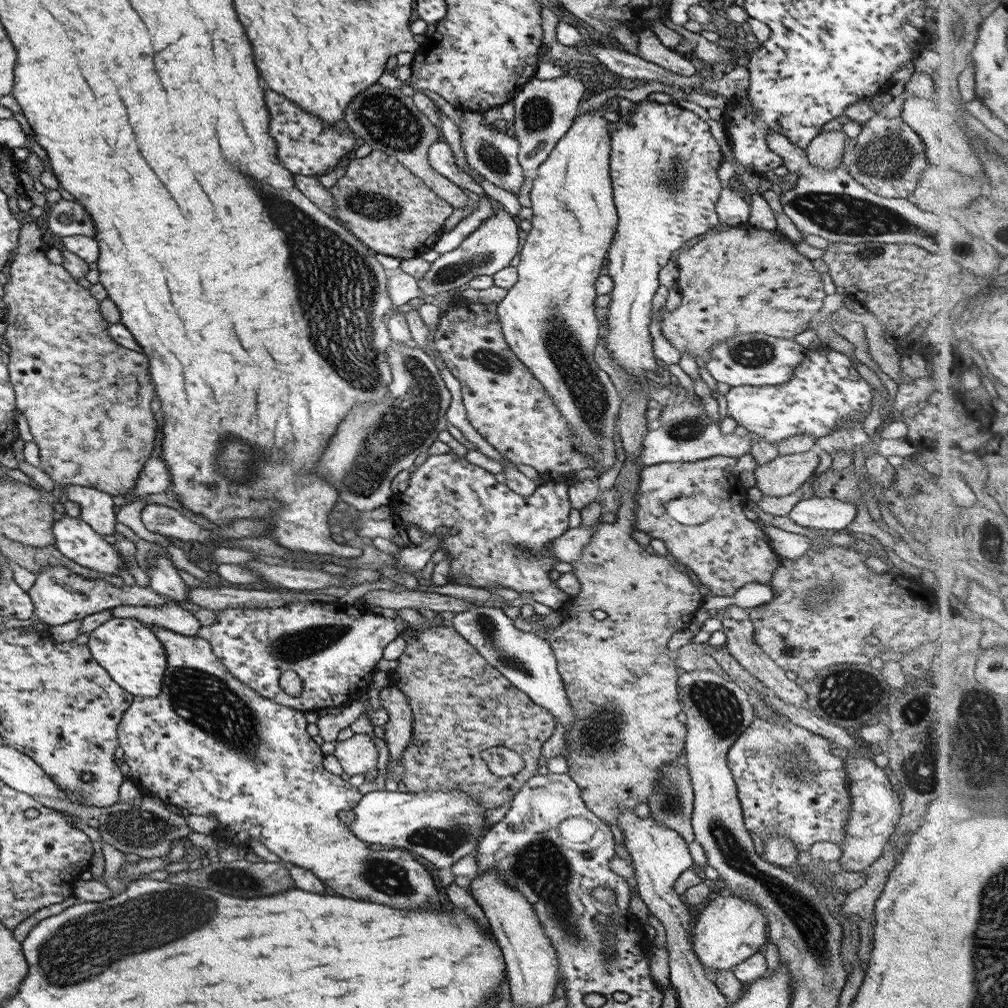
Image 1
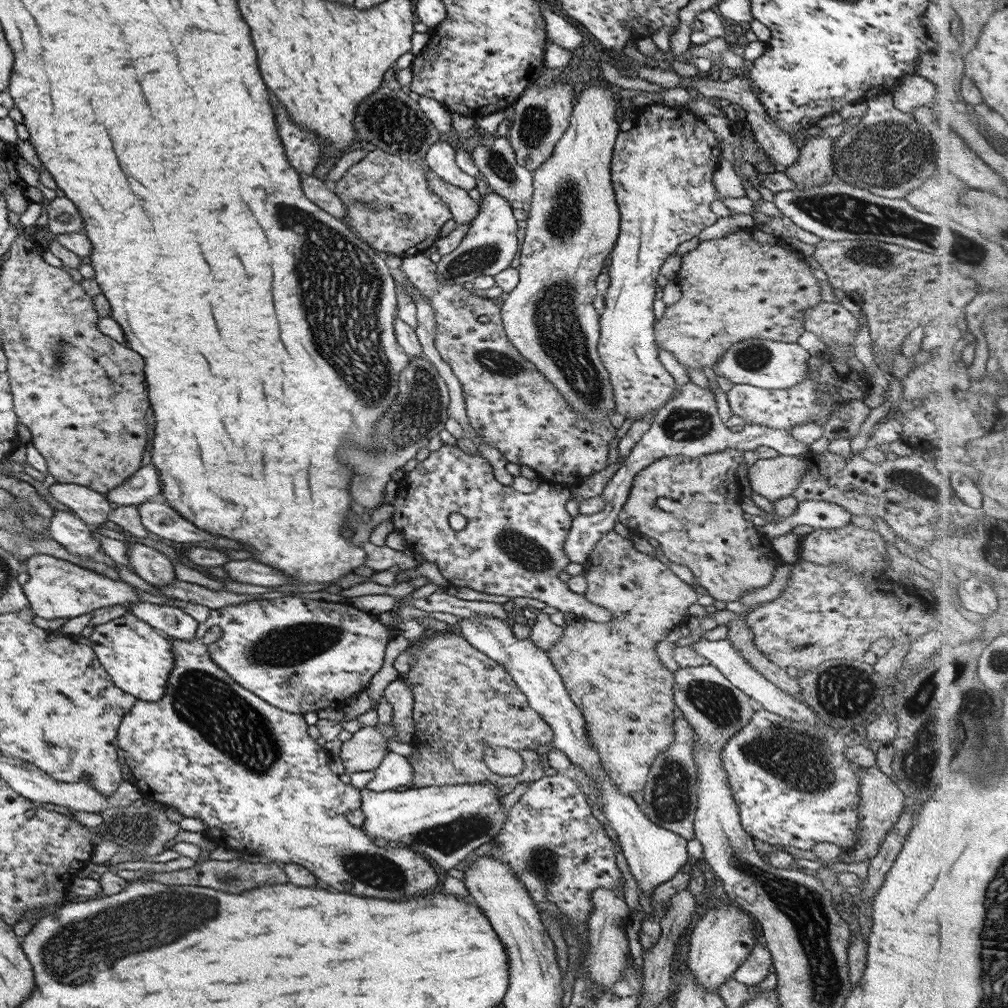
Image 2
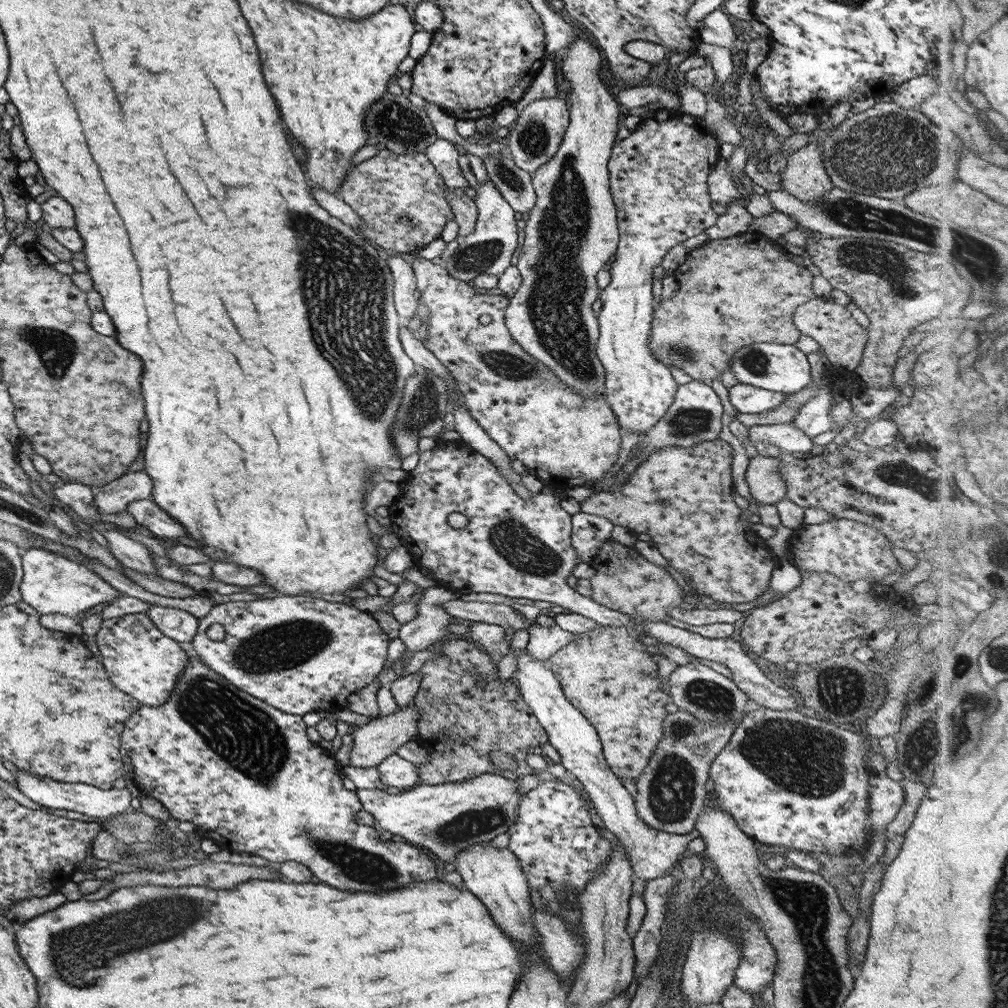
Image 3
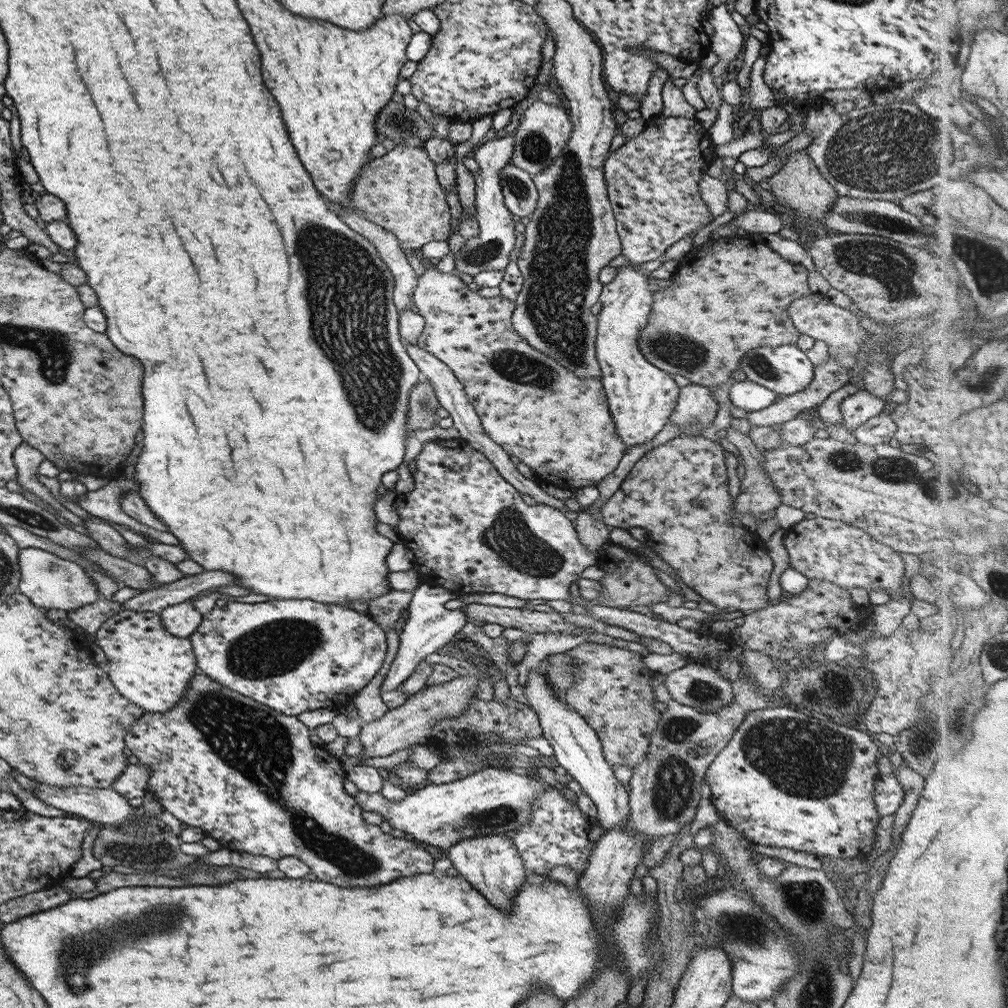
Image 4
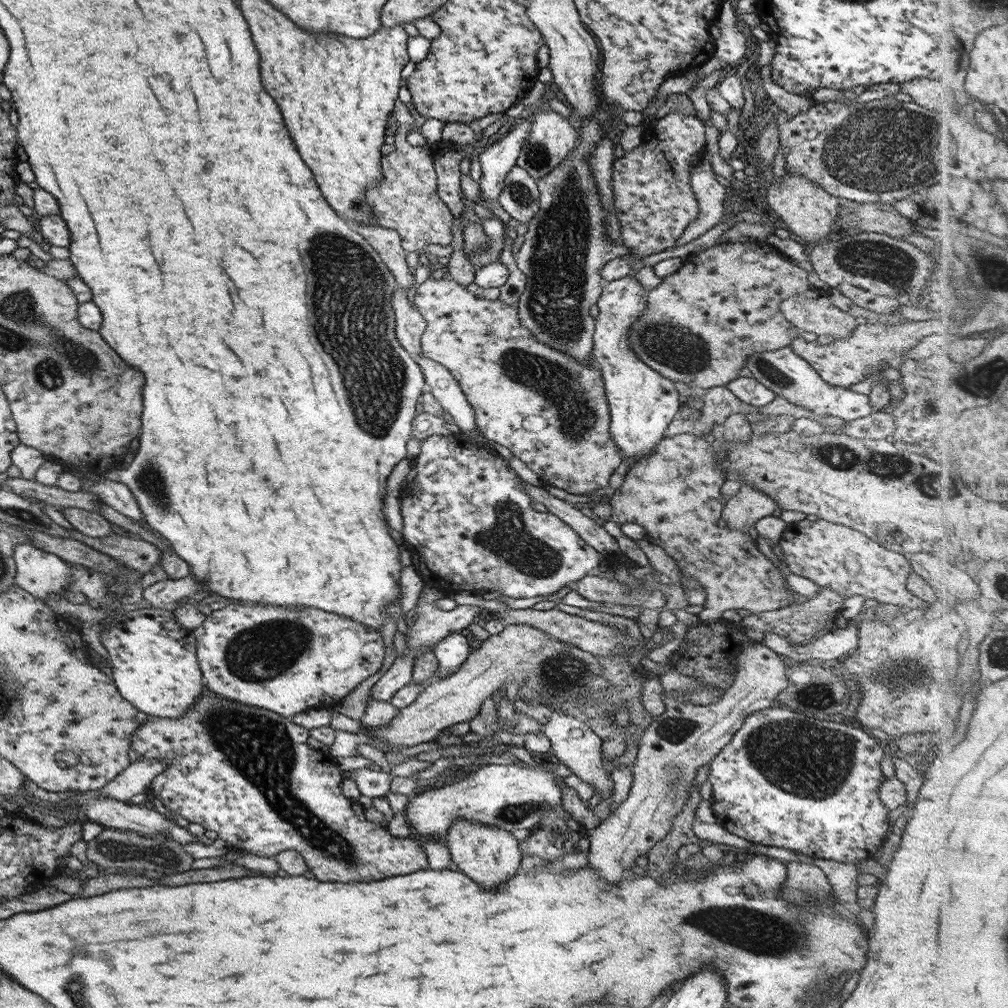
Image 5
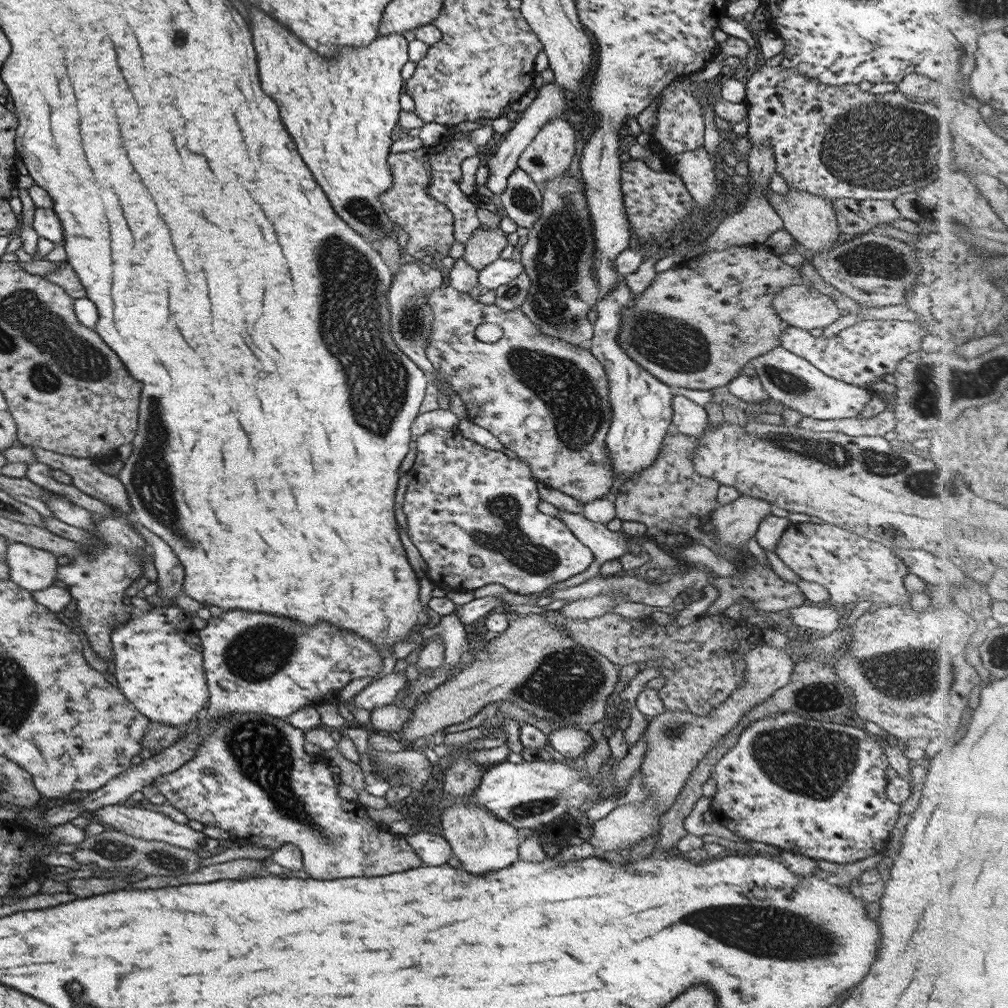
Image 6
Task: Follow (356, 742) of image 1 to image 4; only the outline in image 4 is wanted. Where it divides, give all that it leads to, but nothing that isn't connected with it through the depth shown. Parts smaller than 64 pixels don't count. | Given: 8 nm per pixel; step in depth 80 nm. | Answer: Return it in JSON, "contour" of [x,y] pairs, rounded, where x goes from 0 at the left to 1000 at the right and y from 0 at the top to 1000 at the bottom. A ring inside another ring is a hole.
{"contour":[[[453,670],[447,677],[417,684],[397,700],[386,703],[376,714],[359,717],[354,730],[360,744],[357,744],[354,753],[382,751],[410,738],[422,738],[429,720],[435,714],[453,710],[462,704],[466,698],[465,693],[473,687],[474,679],[475,675],[471,671]]]}

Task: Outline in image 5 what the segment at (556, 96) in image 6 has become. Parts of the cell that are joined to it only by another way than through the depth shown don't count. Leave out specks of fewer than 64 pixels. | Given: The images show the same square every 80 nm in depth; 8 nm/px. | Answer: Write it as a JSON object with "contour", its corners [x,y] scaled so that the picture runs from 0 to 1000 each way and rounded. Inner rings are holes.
{"contour":[[[528,115],[518,118],[493,142],[477,143],[470,157],[477,164],[475,178],[476,194],[479,199],[491,199],[499,188],[501,174],[511,166],[517,142],[523,138]]]}

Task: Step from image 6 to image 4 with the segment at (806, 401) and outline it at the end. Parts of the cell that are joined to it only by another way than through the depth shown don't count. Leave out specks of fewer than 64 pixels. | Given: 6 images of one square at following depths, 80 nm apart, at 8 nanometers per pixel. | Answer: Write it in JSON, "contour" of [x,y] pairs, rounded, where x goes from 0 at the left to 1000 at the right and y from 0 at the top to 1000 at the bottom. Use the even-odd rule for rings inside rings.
{"contour":[[[789,341],[771,343],[752,343],[742,347],[734,356],[732,365],[737,368],[739,375],[745,379],[750,379],[769,391],[785,393],[790,389],[799,387],[807,377],[807,363],[799,349],[790,344]],[[856,386],[835,396],[831,403],[838,427],[846,430],[858,417],[870,413],[883,400],[881,396],[866,393]]]}

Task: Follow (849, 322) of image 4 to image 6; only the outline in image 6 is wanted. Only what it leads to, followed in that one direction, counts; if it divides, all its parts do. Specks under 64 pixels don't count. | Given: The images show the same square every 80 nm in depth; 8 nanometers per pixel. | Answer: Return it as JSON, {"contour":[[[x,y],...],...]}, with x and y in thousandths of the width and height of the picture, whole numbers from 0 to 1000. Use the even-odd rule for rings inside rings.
{"contour":[[[801,283],[781,284],[766,298],[769,312],[783,323],[803,328],[820,325],[833,314],[826,299]]]}

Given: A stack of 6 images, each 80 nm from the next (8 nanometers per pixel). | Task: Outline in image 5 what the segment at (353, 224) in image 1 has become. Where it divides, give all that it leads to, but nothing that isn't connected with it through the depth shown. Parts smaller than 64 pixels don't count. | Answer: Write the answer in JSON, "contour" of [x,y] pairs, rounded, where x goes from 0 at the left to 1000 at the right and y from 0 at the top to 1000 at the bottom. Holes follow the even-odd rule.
{"contour":[[[392,99],[389,117],[395,128],[391,131],[391,149],[376,158],[378,180],[372,186],[363,187],[360,198],[368,206],[373,222],[394,229],[398,246],[403,250],[415,250],[424,242],[443,244],[448,237],[448,213],[433,191],[433,174],[429,165],[428,149],[423,145],[412,147],[403,140],[405,129],[412,119],[397,99]]]}

